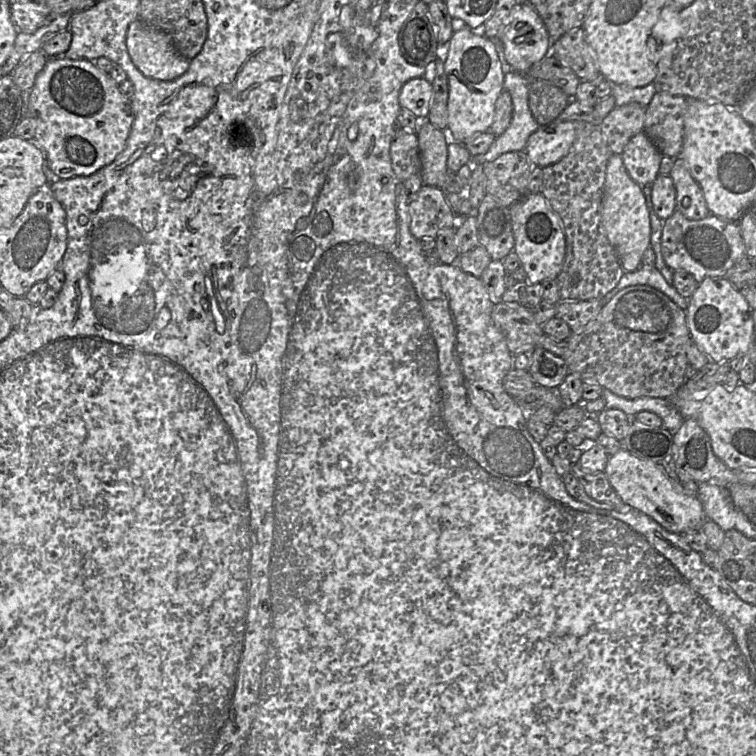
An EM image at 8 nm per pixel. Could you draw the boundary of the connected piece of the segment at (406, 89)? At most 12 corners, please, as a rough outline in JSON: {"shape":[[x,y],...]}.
{"shape":[[413,78],[401,88],[401,108],[427,119],[432,83]]}

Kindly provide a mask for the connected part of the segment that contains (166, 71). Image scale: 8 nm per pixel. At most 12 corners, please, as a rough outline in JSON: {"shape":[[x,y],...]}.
{"shape":[[140,18],[126,47],[137,69],[175,80],[190,60],[171,37]]}

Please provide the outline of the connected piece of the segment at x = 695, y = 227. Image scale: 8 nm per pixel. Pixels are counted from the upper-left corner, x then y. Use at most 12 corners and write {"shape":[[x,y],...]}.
{"shape":[[664,220],[670,269],[699,284],[747,256],[739,222]]}

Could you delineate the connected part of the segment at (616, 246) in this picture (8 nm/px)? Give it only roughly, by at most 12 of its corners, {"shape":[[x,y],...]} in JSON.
{"shape":[[607,163],[601,224],[623,271],[651,247],[643,187]]}

